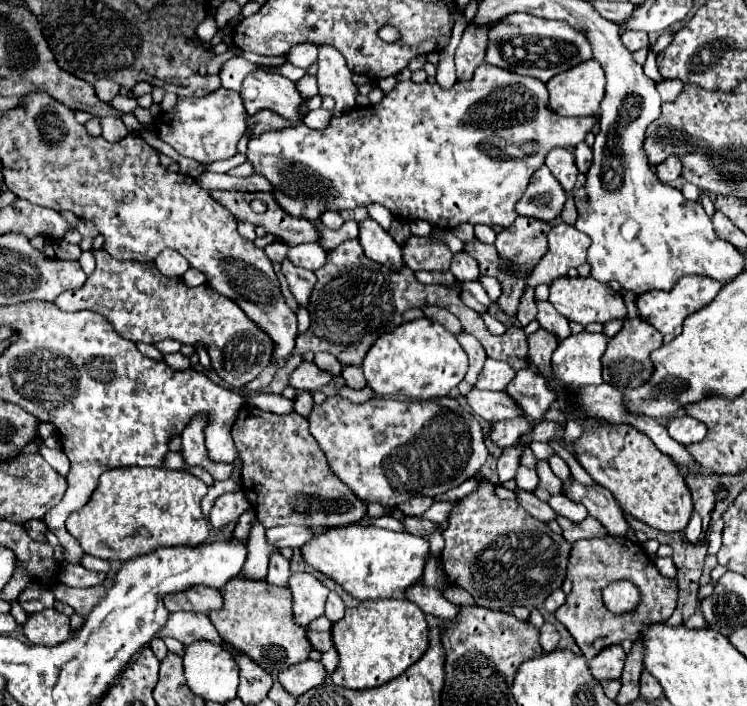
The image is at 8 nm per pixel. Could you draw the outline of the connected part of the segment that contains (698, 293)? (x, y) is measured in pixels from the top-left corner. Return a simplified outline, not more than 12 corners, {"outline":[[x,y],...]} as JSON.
{"outline":[[682,278],[636,306],[658,332],[676,336],[684,318],[716,298],[710,278]]}

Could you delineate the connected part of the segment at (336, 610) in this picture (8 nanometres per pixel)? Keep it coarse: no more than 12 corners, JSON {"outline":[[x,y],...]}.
{"outline":[[330,592],[326,616],[338,622],[344,616],[344,602],[336,592]]}

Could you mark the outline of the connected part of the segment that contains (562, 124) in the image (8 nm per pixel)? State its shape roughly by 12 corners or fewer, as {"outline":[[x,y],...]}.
{"outline":[[480,64],[248,142],[292,216],[508,228],[598,116]]}

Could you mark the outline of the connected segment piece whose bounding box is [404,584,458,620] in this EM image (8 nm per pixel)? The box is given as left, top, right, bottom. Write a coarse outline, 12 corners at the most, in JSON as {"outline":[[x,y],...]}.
{"outline":[[424,584],[410,586],[404,596],[424,614],[448,620],[458,606]]}

